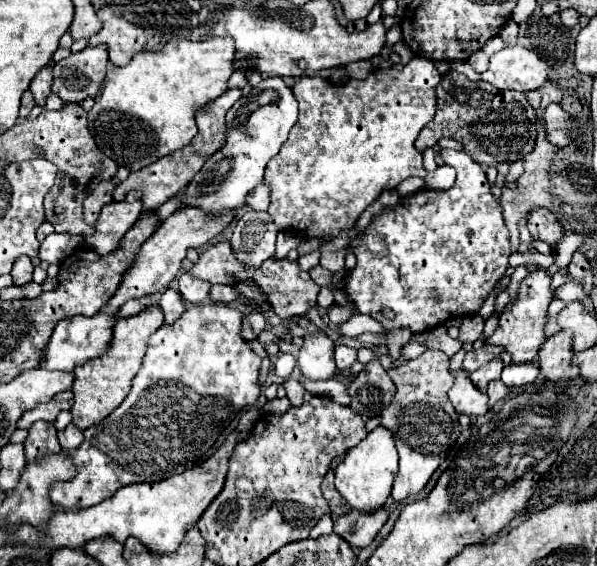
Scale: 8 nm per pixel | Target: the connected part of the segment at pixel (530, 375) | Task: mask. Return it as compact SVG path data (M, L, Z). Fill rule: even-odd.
M535 361L535 363L523 363L523 365L507 365L501 373L501 379L509 389L513 389L535 381L537 375L539 375L539 363Z

